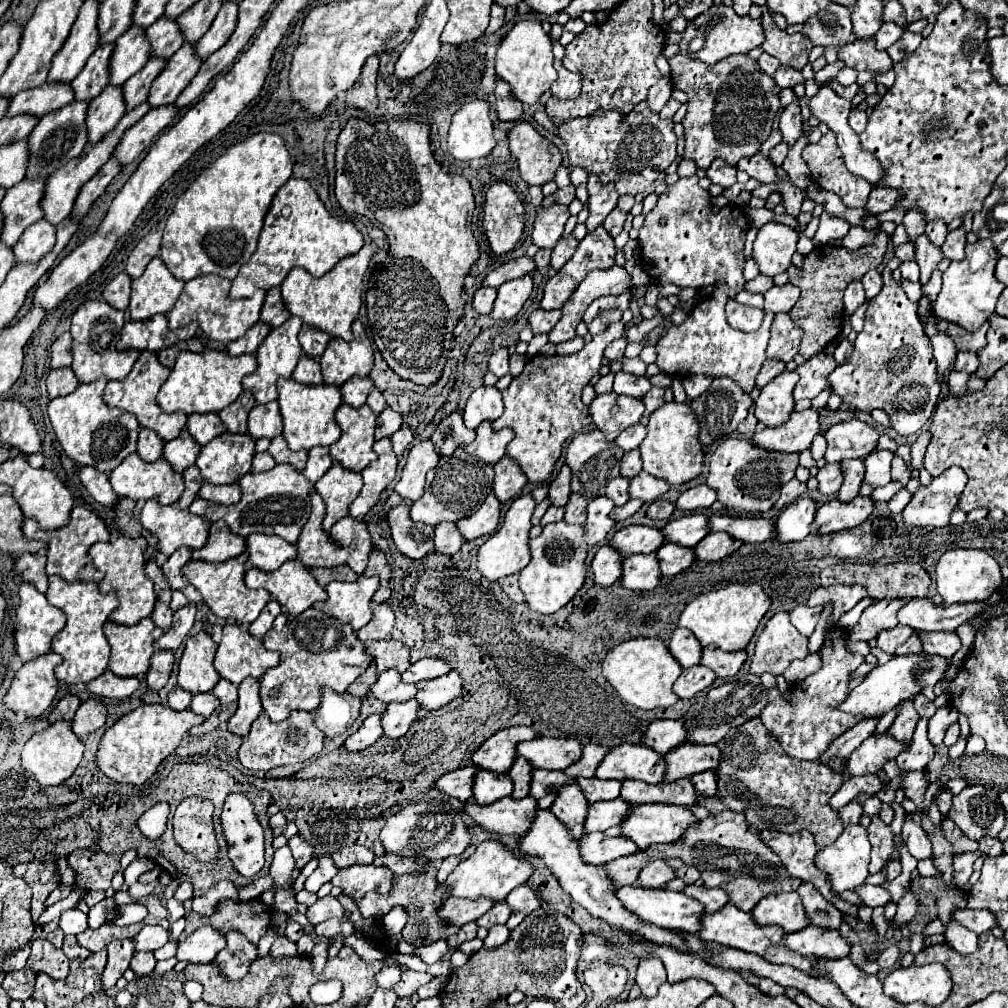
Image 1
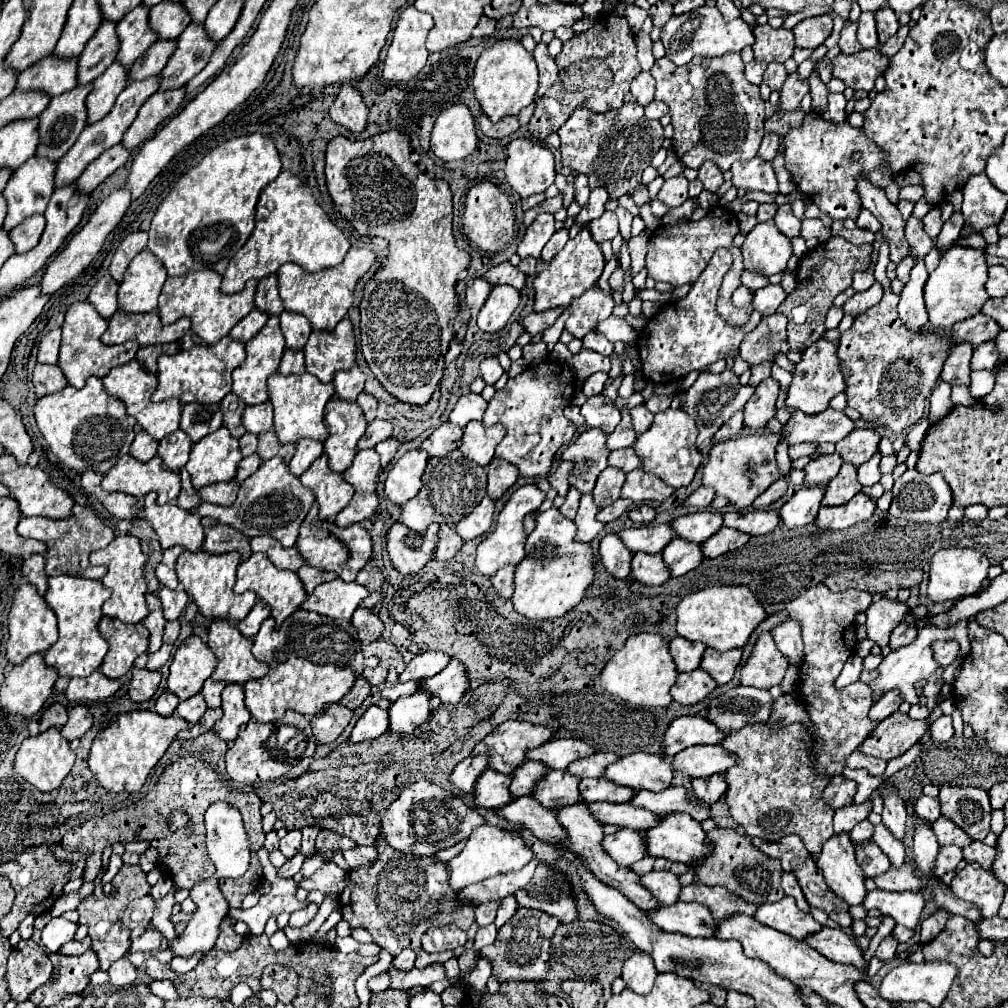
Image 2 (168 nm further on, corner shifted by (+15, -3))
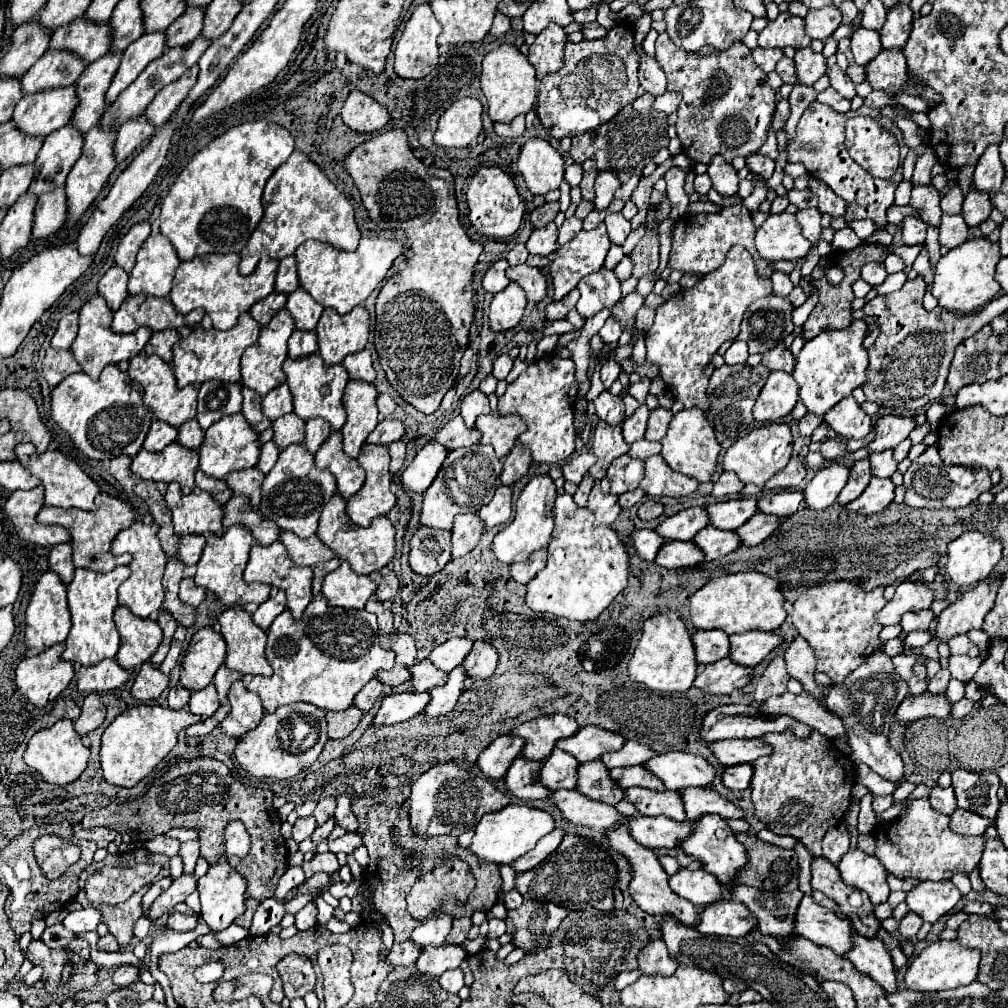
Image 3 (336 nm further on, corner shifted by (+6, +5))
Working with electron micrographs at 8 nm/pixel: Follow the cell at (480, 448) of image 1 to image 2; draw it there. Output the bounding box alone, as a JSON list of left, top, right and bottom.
[458,421,506,465]

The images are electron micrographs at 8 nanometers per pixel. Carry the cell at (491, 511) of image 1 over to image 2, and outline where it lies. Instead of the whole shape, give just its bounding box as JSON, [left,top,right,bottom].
[456,497,494,541]

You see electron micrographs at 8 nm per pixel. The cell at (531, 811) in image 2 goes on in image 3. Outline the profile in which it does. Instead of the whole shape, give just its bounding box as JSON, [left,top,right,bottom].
[551,791,629,829]

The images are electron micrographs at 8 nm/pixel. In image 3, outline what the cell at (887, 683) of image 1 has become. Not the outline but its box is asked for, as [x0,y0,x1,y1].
[937,575,1003,641]

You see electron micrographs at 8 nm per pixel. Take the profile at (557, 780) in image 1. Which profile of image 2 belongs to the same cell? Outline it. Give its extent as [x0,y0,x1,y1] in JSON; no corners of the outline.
[532,771,582,809]

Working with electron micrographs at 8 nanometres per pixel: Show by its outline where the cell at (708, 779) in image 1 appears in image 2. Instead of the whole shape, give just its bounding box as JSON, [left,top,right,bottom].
[692,775,728,803]

